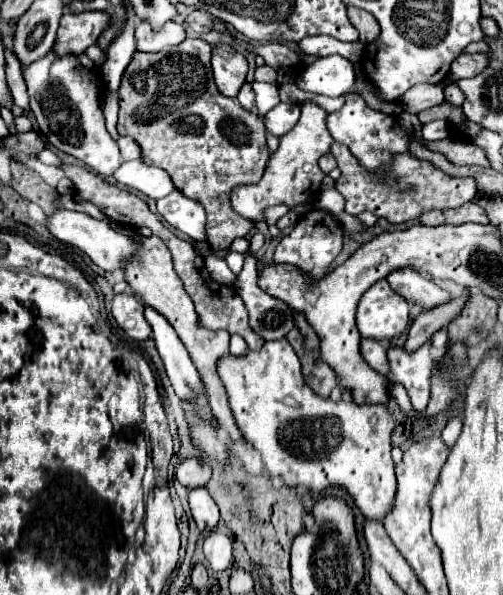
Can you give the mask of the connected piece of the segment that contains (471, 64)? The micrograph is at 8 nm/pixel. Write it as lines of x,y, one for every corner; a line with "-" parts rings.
461,54
449,70
449,78
451,80
459,80
459,78
471,78
477,76
477,72
481,72
487,66
487,54

